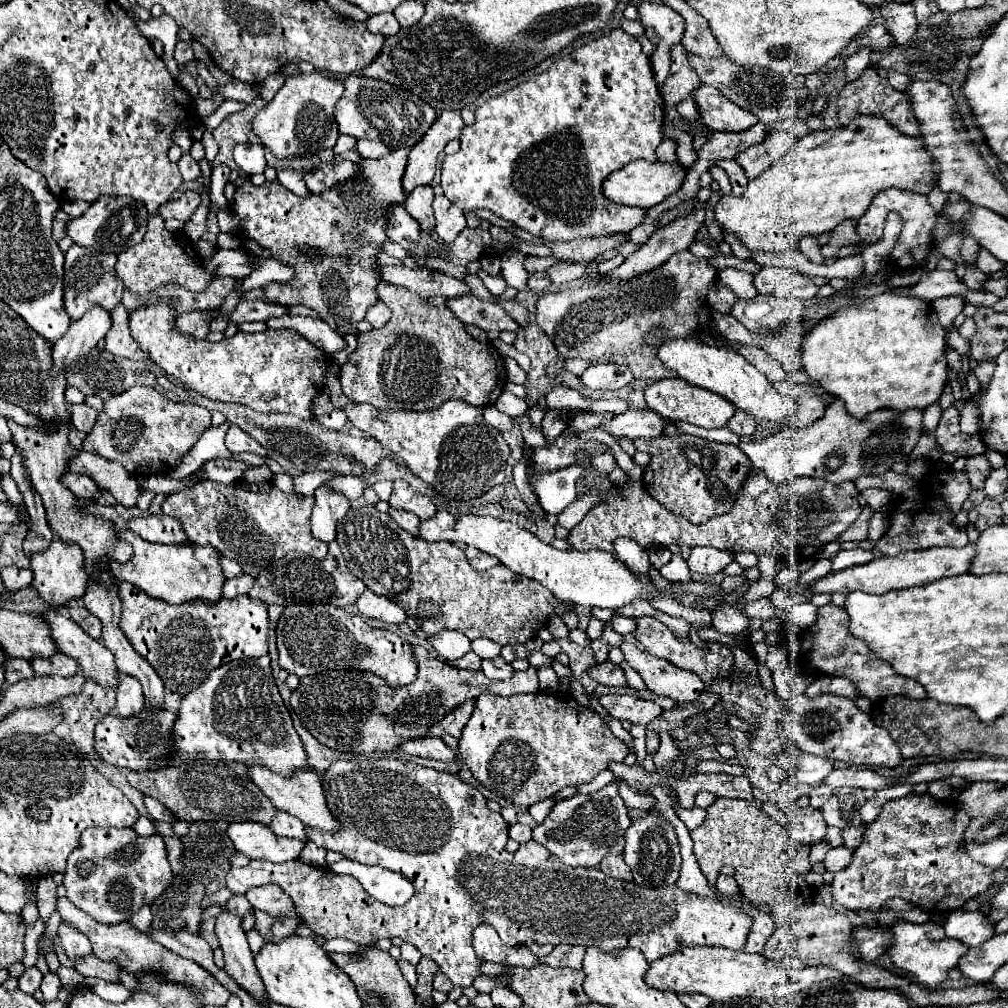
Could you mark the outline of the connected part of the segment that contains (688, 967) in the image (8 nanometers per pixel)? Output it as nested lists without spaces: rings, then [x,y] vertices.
[[[686,947],[668,957],[656,959],[650,963],[646,973],[646,983],[656,989],[670,989],[680,993],[702,993],[712,1001],[724,1001],[732,997],[786,997],[794,995],[802,989],[808,989],[812,983],[822,981],[822,969],[782,969],[772,963],[772,959],[764,959],[762,955],[750,955],[744,951],[728,951],[722,947]]]

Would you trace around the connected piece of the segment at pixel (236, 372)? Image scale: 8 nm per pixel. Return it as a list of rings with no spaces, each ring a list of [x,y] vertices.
[[[162,299],[154,305],[144,305],[130,311],[132,337],[140,343],[144,351],[150,353],[152,361],[156,361],[156,365],[162,367],[168,375],[176,377],[182,385],[188,385],[196,393],[202,393],[204,397],[210,397],[214,401],[242,403],[260,413],[292,413],[302,419],[310,419],[310,403],[318,395],[316,387],[322,387],[324,371],[330,363],[330,359],[324,355],[322,349],[316,349],[312,343],[300,337],[300,333],[296,333],[294,329],[268,329],[264,333],[238,331],[234,337],[228,337],[218,343],[198,341],[178,331],[176,319],[178,315],[170,299]]]

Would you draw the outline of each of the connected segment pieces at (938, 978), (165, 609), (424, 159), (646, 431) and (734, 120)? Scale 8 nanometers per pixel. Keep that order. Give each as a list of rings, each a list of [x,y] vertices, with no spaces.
[[[898,921],[892,925],[892,933],[894,933],[894,943],[888,947],[886,953],[896,963],[896,967],[910,971],[928,989],[940,987],[940,983],[944,983],[948,979],[950,969],[954,969],[958,965],[960,957],[968,951],[968,945],[946,937],[944,927],[934,921],[926,921],[922,925]]]
[[[116,581],[116,585],[120,597],[124,599],[120,621],[122,631],[134,649],[156,669],[168,691],[186,695],[204,681],[208,671],[228,663],[230,659],[268,655],[270,619],[268,605],[262,601],[250,599],[248,595],[238,595],[234,599],[194,599],[172,605],[148,597],[142,589],[136,589],[128,583]]]
[[[442,111],[438,113],[432,127],[426,135],[410,149],[408,165],[404,173],[404,191],[412,193],[418,185],[430,185],[434,177],[434,167],[440,151],[452,139],[460,139],[464,129],[464,121],[458,111]]]
[[[626,411],[620,415],[614,415],[612,421],[604,423],[602,429],[606,429],[612,437],[628,437],[628,439],[640,439],[640,437],[660,437],[670,421],[666,417],[660,417],[652,411]]]
[[[700,85],[692,91],[692,99],[698,107],[698,119],[710,131],[744,131],[758,119],[746,109],[734,105],[712,85]]]

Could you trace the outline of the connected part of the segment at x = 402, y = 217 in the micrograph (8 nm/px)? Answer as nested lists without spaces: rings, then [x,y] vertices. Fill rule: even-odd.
[[[396,205],[396,209],[392,209],[392,227],[388,229],[388,237],[402,245],[408,255],[412,255],[412,249],[420,237],[418,233],[418,223],[412,221],[412,217],[404,209],[400,209],[400,205]]]

